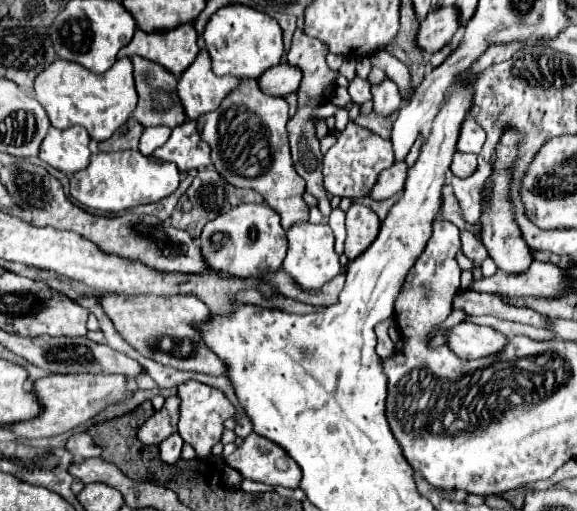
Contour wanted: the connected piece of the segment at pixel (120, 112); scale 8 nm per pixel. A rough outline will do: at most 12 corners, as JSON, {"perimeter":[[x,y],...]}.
{"perimeter":[[128,57],[56,59],[34,81],[52,127],[110,139],[138,103]]}

